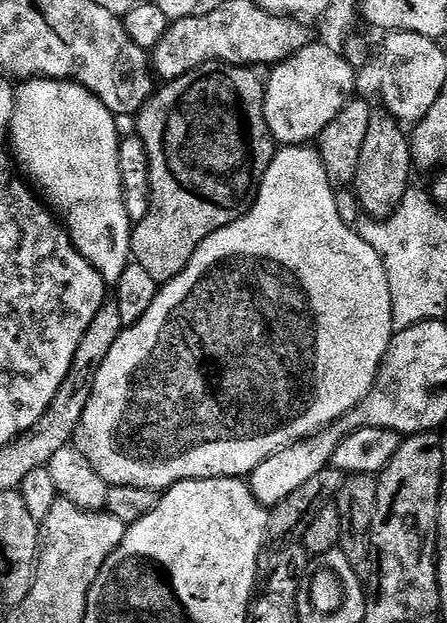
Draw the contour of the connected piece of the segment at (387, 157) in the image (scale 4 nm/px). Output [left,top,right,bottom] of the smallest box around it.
[353,111,412,221]

